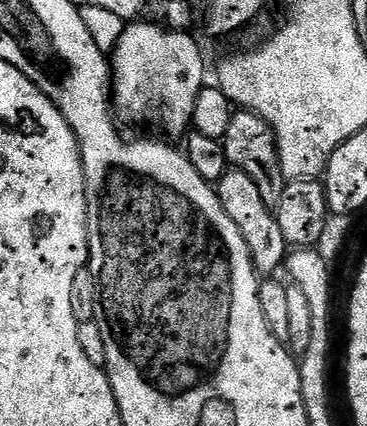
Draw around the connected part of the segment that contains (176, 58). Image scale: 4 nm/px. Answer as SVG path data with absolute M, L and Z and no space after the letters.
M127 23L124 34L112 53L112 111L123 125L155 124L170 136L185 137L194 123L196 98L207 83L206 60L189 31L175 32L173 28L167 28L161 23L142 23Z

